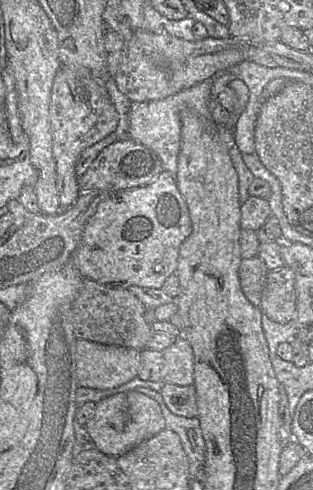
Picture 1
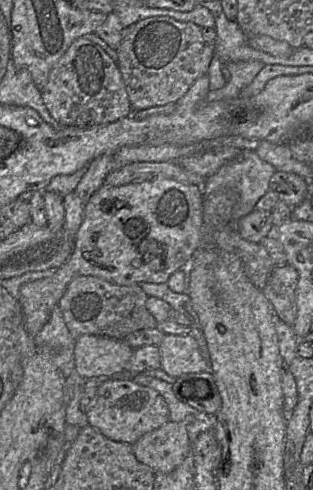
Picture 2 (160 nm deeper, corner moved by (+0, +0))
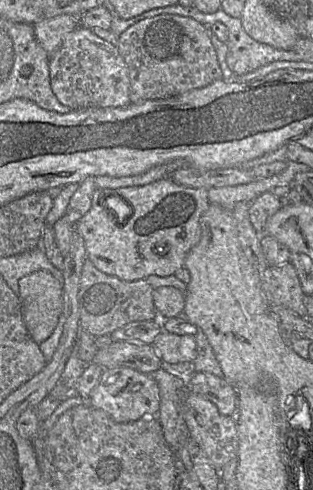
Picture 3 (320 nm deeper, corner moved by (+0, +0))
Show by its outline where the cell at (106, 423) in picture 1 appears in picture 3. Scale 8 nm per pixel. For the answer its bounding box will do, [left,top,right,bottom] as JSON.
[89,368,161,423]

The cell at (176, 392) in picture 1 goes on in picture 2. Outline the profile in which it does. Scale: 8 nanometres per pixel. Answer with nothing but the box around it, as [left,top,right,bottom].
[172,370,222,415]

